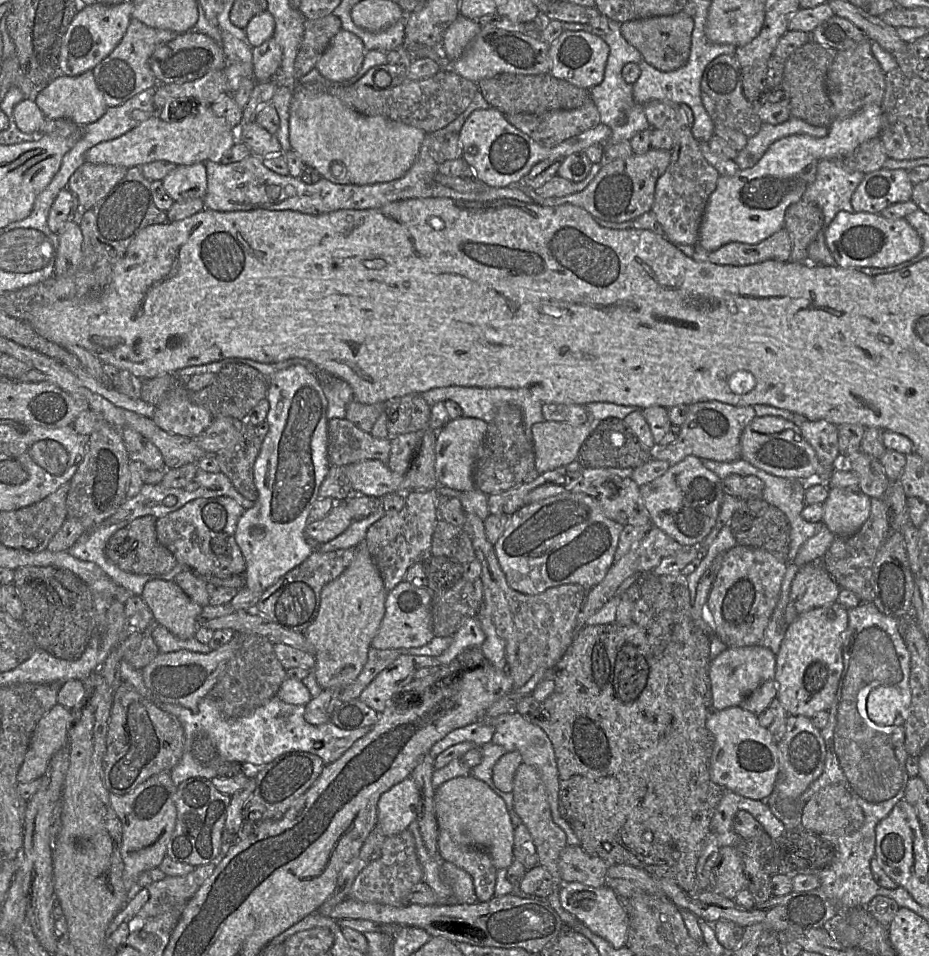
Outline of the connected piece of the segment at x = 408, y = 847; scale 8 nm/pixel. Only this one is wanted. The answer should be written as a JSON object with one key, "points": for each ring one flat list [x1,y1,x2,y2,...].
{"points":[[404,831,386,837,380,856,369,863,356,877,349,897,362,901,384,905,406,905,407,895,414,885,422,882,423,870,416,853,415,839,412,833]]}

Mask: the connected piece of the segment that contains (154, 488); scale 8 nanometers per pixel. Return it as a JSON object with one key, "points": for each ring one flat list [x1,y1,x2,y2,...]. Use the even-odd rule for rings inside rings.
{"points":[[160,483,144,484,139,495,143,496,143,501,155,501,157,505,151,507,151,511,156,518,161,518,173,511,178,510,187,502,196,498,204,498,204,494,208,491,216,491,218,488,211,486,199,486,195,490,189,492,184,488,168,488]]}

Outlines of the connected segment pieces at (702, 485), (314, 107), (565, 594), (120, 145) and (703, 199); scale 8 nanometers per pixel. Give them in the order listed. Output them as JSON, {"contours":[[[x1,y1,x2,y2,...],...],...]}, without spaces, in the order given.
{"contours":[[[687,456,660,477,640,487,641,497,654,526,682,546,698,545,714,527,724,492,721,479,696,456]],[[294,91,289,108,291,149,303,163,318,171,322,178,336,184,369,185,401,178,415,162,426,133,416,127,383,116,366,116,330,94]],[[466,514,462,526,471,539,476,558,481,562,483,582,483,608,491,616,499,636,505,642,507,671,513,678,514,688,523,686,539,669,553,671,561,660,568,647,571,645,578,630,578,614,584,604,587,590,579,584,563,584,552,587,546,591,529,595,512,589,507,583,506,576,502,571,492,543,488,540,485,532,485,521,475,514]],[[191,100,184,101,184,104,180,109,173,111,174,113,169,116,169,119,172,121,164,121,156,113,122,136,93,146,85,154,85,162,92,164,119,165,124,166,127,169,141,167,142,165,153,161,165,161,175,165,191,165,195,163,204,163,209,160,220,163,223,155,238,140,237,128,232,128,224,118,217,116,212,110,211,104,200,102,201,109,197,109,197,107,191,107,191,104,185,105,185,103,196,102,192,102]],[[653,100,644,104,644,113,653,129,667,131,673,139,671,161,665,173,658,179,651,211,664,230,664,236,673,244,696,246,706,206,720,177,718,171,705,159,700,142,692,134,679,105]]]}

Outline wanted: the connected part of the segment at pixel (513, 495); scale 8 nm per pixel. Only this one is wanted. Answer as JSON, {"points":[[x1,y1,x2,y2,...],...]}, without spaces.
{"points":[[566,467,556,468,556,471,547,471,530,483,521,483,507,491,488,495,488,510,490,514,504,514,511,516,522,508,527,494,533,489,565,475]]}

